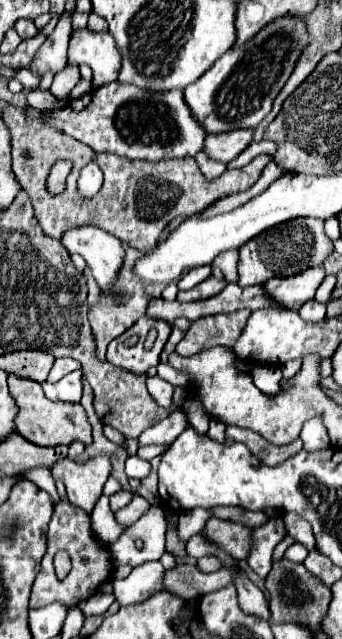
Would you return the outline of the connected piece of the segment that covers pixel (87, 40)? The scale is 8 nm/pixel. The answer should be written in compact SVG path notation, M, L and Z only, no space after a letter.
M80 29L70 41L68 61L88 63L92 69L92 89L100 89L118 79L122 55L110 33L90 33L88 29Z

